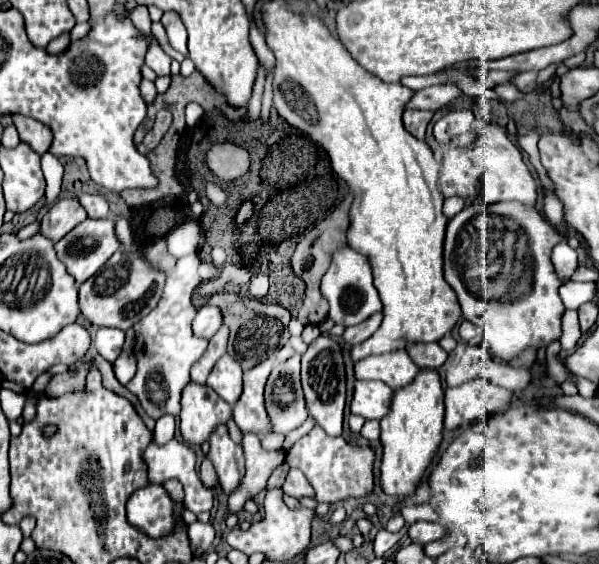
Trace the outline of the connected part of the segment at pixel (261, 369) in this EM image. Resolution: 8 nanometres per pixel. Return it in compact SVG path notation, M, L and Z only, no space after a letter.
M279 350L269 353L263 363L259 363L243 375L243 395L233 407L233 419L243 433L255 433L259 437L265 437L273 431L269 415L265 411L263 396L265 384L275 365L275 359L278 359Z

